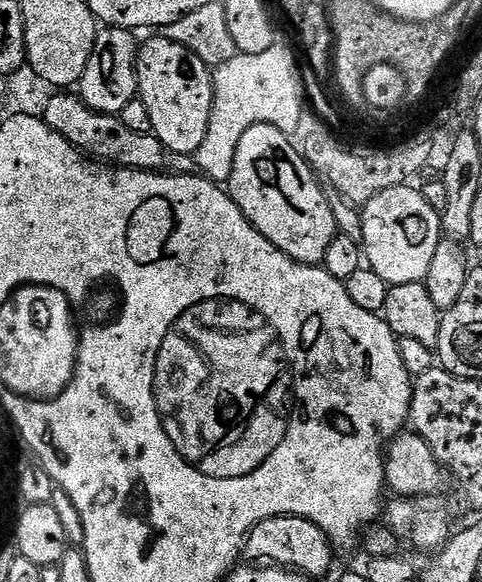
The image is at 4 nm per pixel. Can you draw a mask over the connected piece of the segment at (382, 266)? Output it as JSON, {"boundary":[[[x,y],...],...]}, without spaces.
{"boundary":[[[399,186],[384,190],[360,208],[363,226],[361,245],[364,249],[365,263],[391,286],[408,282],[423,283],[428,274],[428,266],[432,266],[432,254],[436,254],[436,246],[444,238],[440,213],[432,210],[432,206],[428,206],[428,202],[417,187],[410,187]]]}

